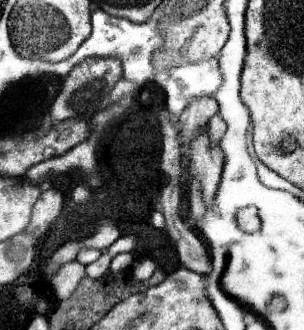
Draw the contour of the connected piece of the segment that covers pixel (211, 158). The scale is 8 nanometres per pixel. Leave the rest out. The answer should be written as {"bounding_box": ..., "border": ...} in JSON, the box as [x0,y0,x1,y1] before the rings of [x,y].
{"bounding_box":[190,132,222,206],"border":[[[200,132],[190,146],[190,168],[202,182],[204,204],[212,206],[212,198],[218,188],[220,172],[222,172],[222,150],[218,146],[210,146],[206,132]]]}

